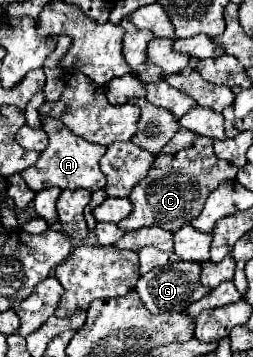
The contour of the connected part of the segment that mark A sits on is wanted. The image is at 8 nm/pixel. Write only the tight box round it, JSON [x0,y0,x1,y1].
[20,117,106,193]

